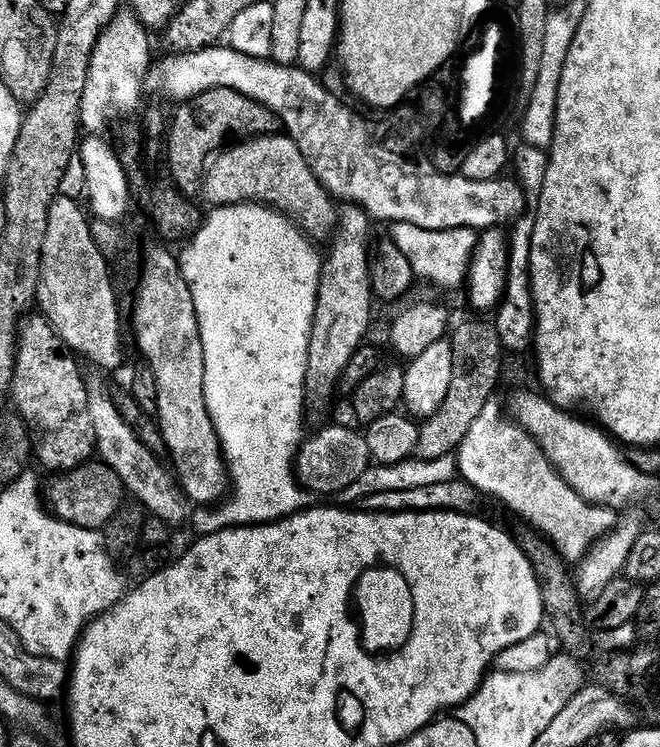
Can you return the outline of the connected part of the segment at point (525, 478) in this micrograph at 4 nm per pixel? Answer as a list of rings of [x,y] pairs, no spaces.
[[[489,402],[486,410],[478,414],[478,422],[470,426],[470,434],[466,434],[458,449],[459,475],[485,497],[501,500],[522,519],[529,520],[535,531],[556,545],[565,561],[583,561],[601,539],[602,532],[616,526],[617,513],[583,500],[579,491],[556,471],[535,435],[521,428],[509,413],[508,416],[496,402]]]

